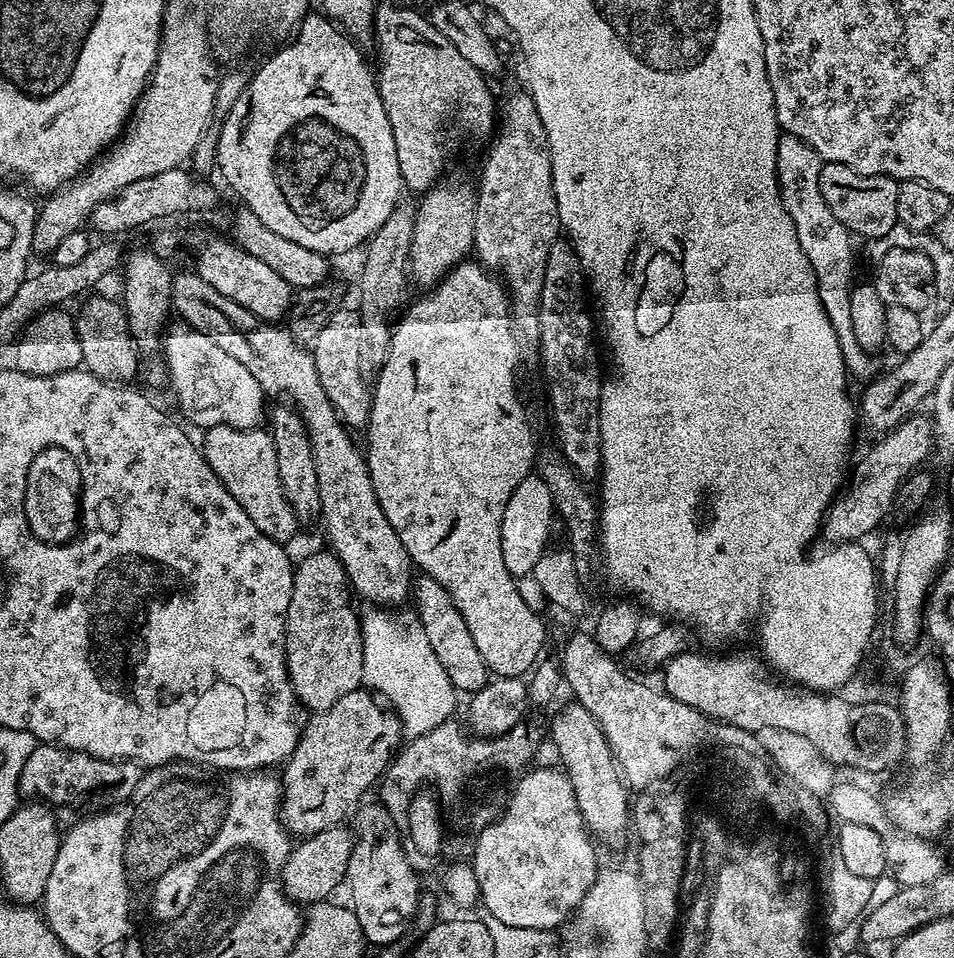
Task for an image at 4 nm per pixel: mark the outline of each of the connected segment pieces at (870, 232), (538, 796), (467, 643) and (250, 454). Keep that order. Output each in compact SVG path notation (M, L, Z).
M824 162L820 165L820 185L826 206L830 206L834 218L838 218L838 222L842 222L842 226L846 226L853 237L880 240L897 231L899 180L889 176L863 176L845 164Z
M559 767L535 768L525 771L517 780L503 812L475 837L476 849L472 852L470 865L478 880L479 903L493 921L510 927L549 931L558 929L567 916L569 919L590 890L598 871L597 845L584 826L567 772Z
M420 574L412 585L411 599L416 600L418 627L426 634L430 650L438 654L438 662L442 662L442 670L446 670L446 678L450 678L457 693L473 694L482 690L490 679L488 663L482 658L478 642L474 642L466 626L466 618L462 618L458 606L454 606L448 591L434 578Z
M229 424L214 426L203 433L202 451L204 461L234 494L234 502L250 514L250 522L262 530L274 542L287 545L296 536L298 521L286 494L282 490L282 478L278 478L278 454L274 454L271 431L263 427L231 428Z

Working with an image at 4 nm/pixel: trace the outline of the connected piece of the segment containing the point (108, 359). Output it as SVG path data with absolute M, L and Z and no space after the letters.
M89 295L83 301L85 304L81 306L80 313L77 311L74 316L78 343L82 346L83 367L99 380L124 386L138 376L138 352L132 334L128 331L128 319L124 313L123 303L116 301L115 304L108 296L96 295Z

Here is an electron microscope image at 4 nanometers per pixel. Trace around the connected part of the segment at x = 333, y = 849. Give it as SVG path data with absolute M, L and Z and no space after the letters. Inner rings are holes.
M337 826L335 828L327 828L313 836L303 837L289 852L286 862L280 871L280 887L283 888L288 899L296 901L297 905L307 906L309 904L316 904L319 900L329 899L333 894L332 891L336 887L345 883L348 874L348 859L352 853L352 846L354 840L344 826Z

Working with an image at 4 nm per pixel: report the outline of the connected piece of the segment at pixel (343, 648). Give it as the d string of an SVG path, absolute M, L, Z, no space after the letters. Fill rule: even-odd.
M331 551L312 552L295 565L292 573L292 597L288 617L284 619L284 665L288 667L288 683L296 693L297 701L308 707L309 713L330 710L338 698L357 691L363 685L362 634L357 609L352 609L350 585L343 565Z

